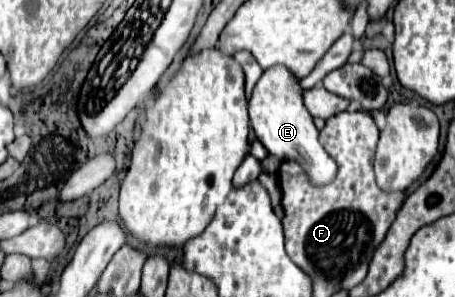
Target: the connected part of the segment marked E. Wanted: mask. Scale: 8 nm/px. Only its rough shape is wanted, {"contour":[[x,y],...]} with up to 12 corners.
{"contour":[[274,65],[258,79],[250,125],[278,159],[318,185],[336,163],[318,143],[296,75]]}

